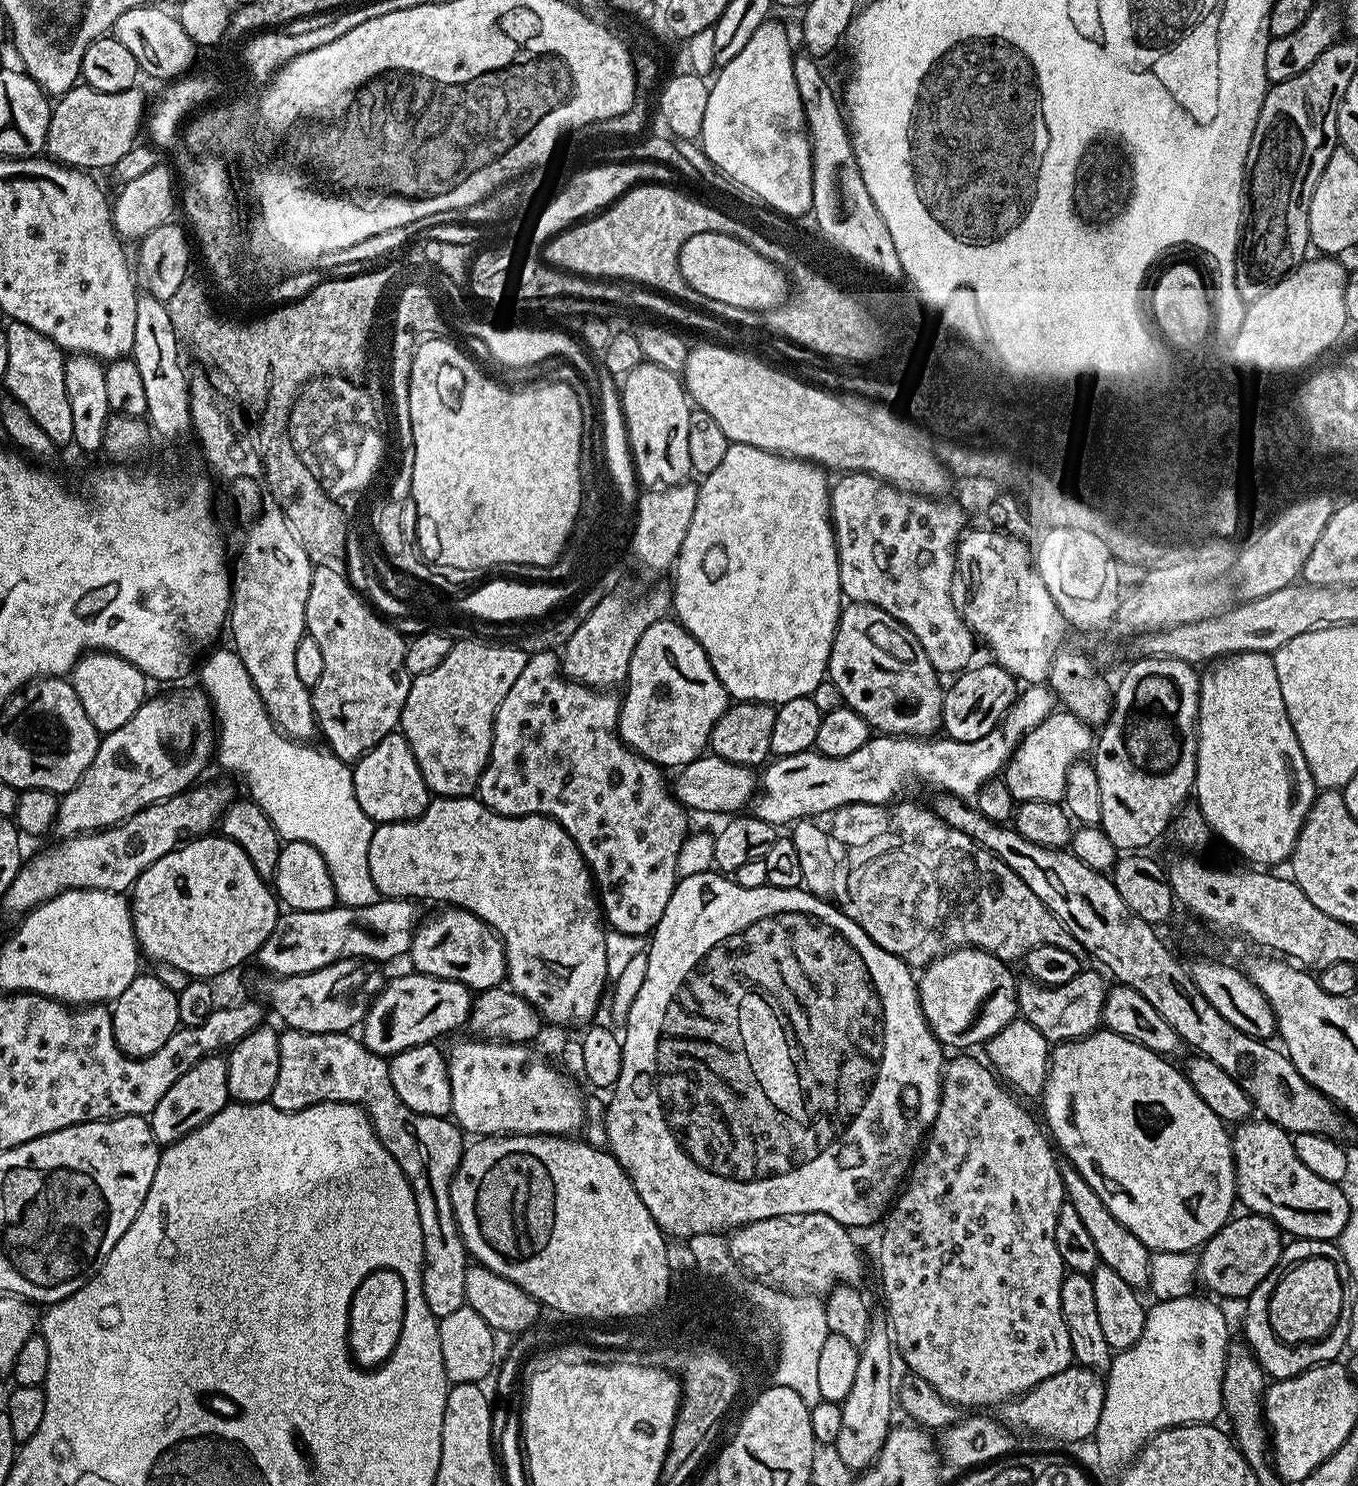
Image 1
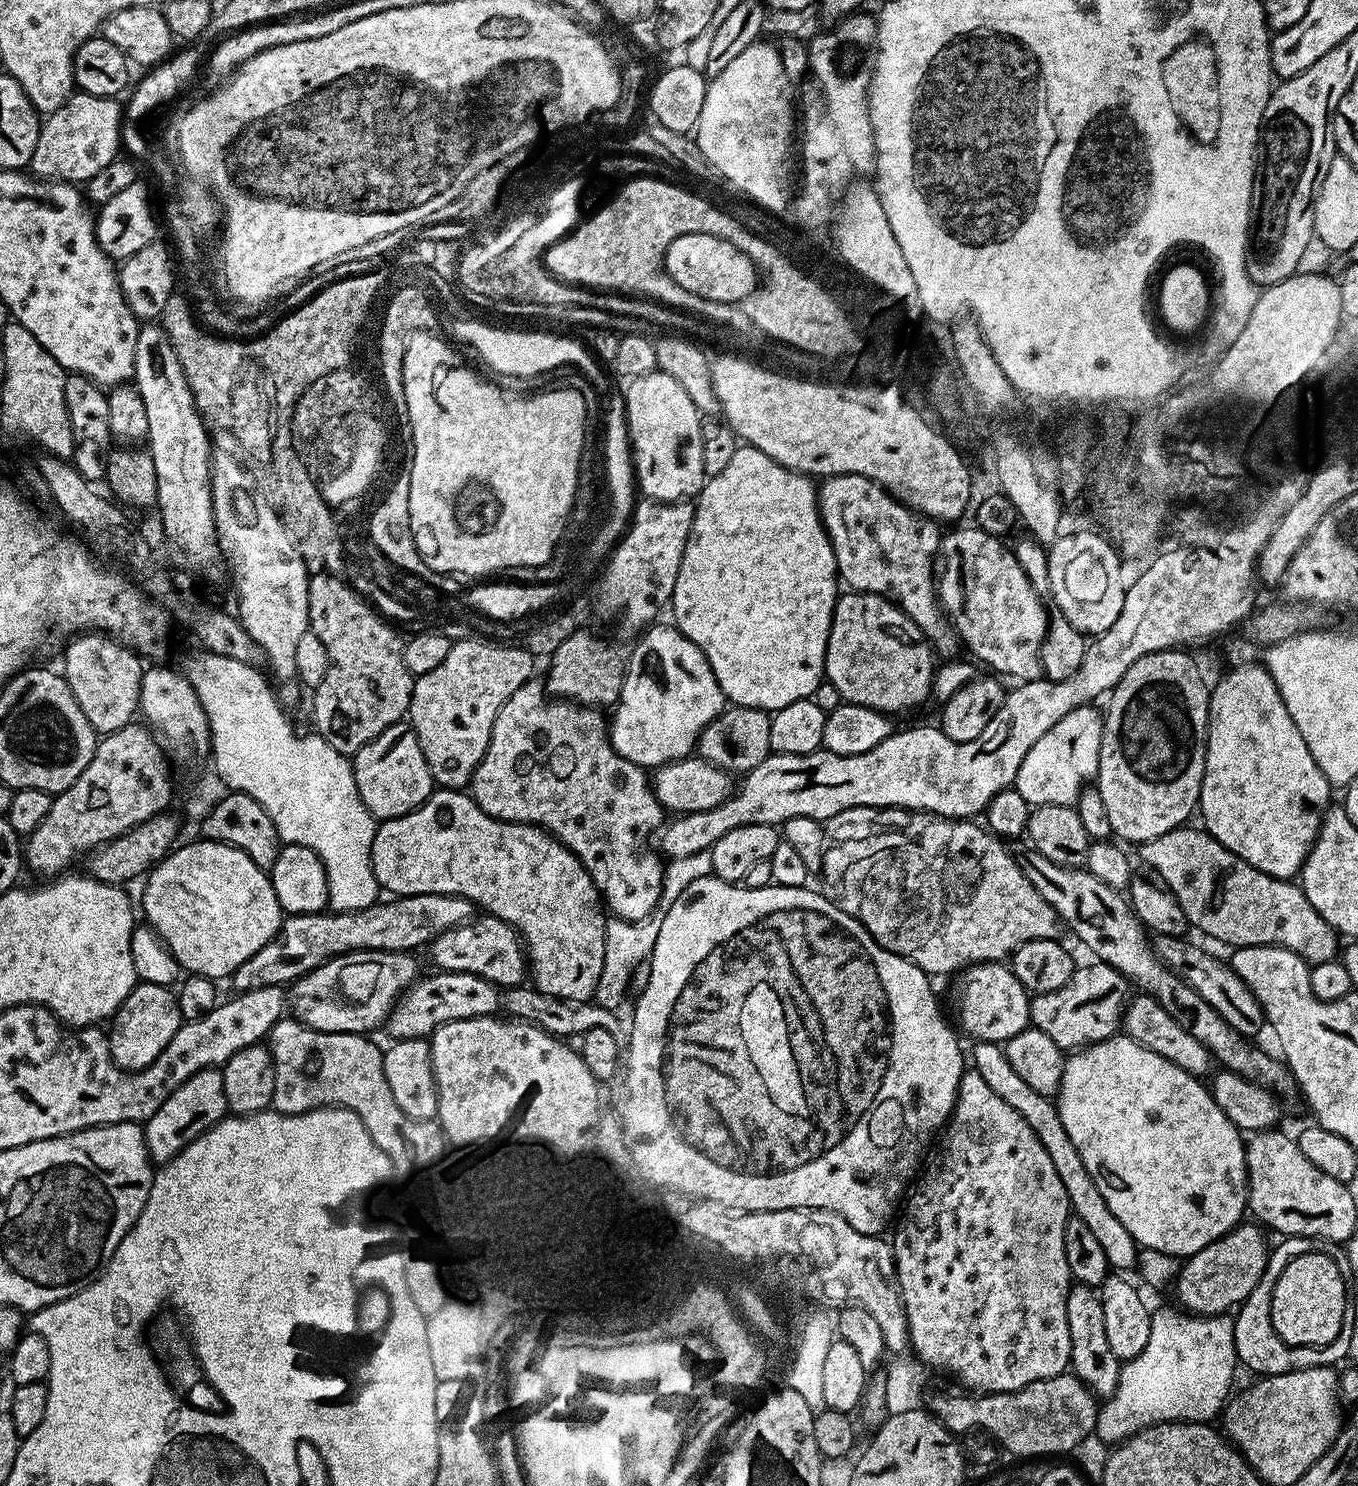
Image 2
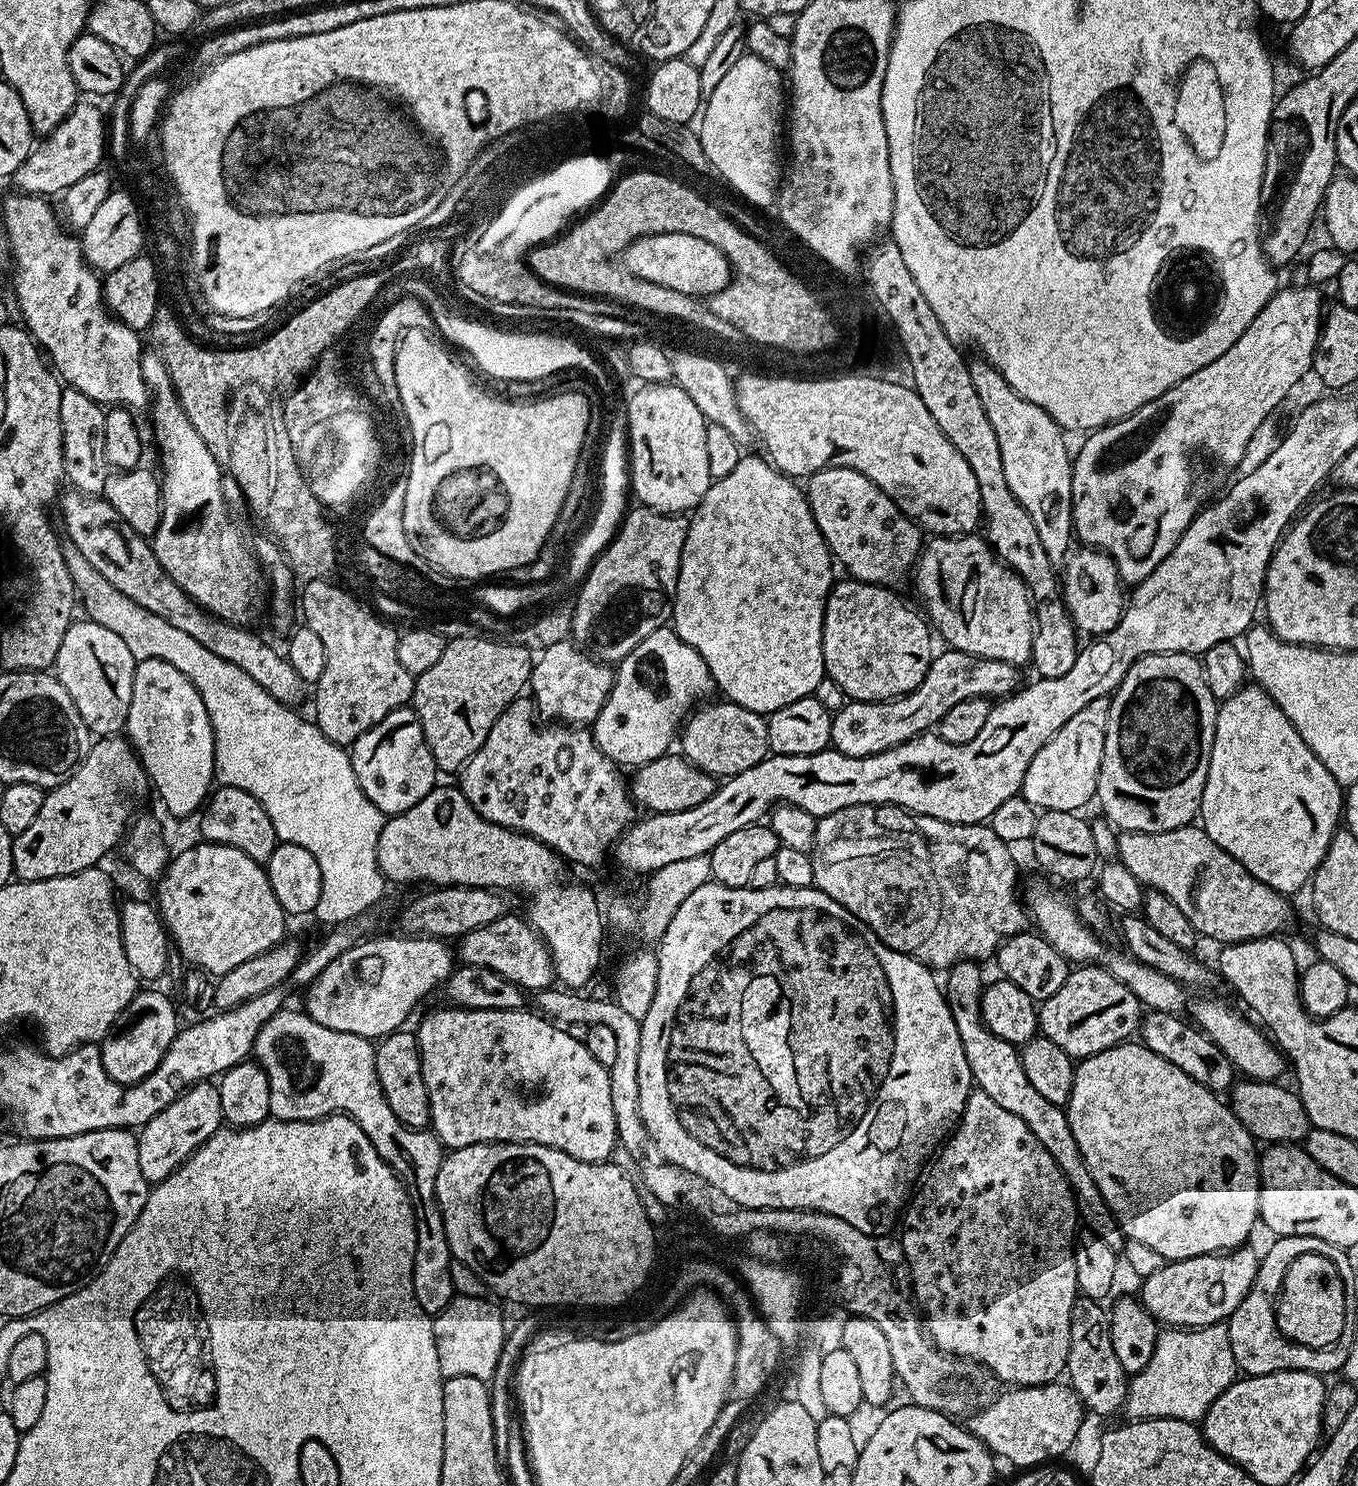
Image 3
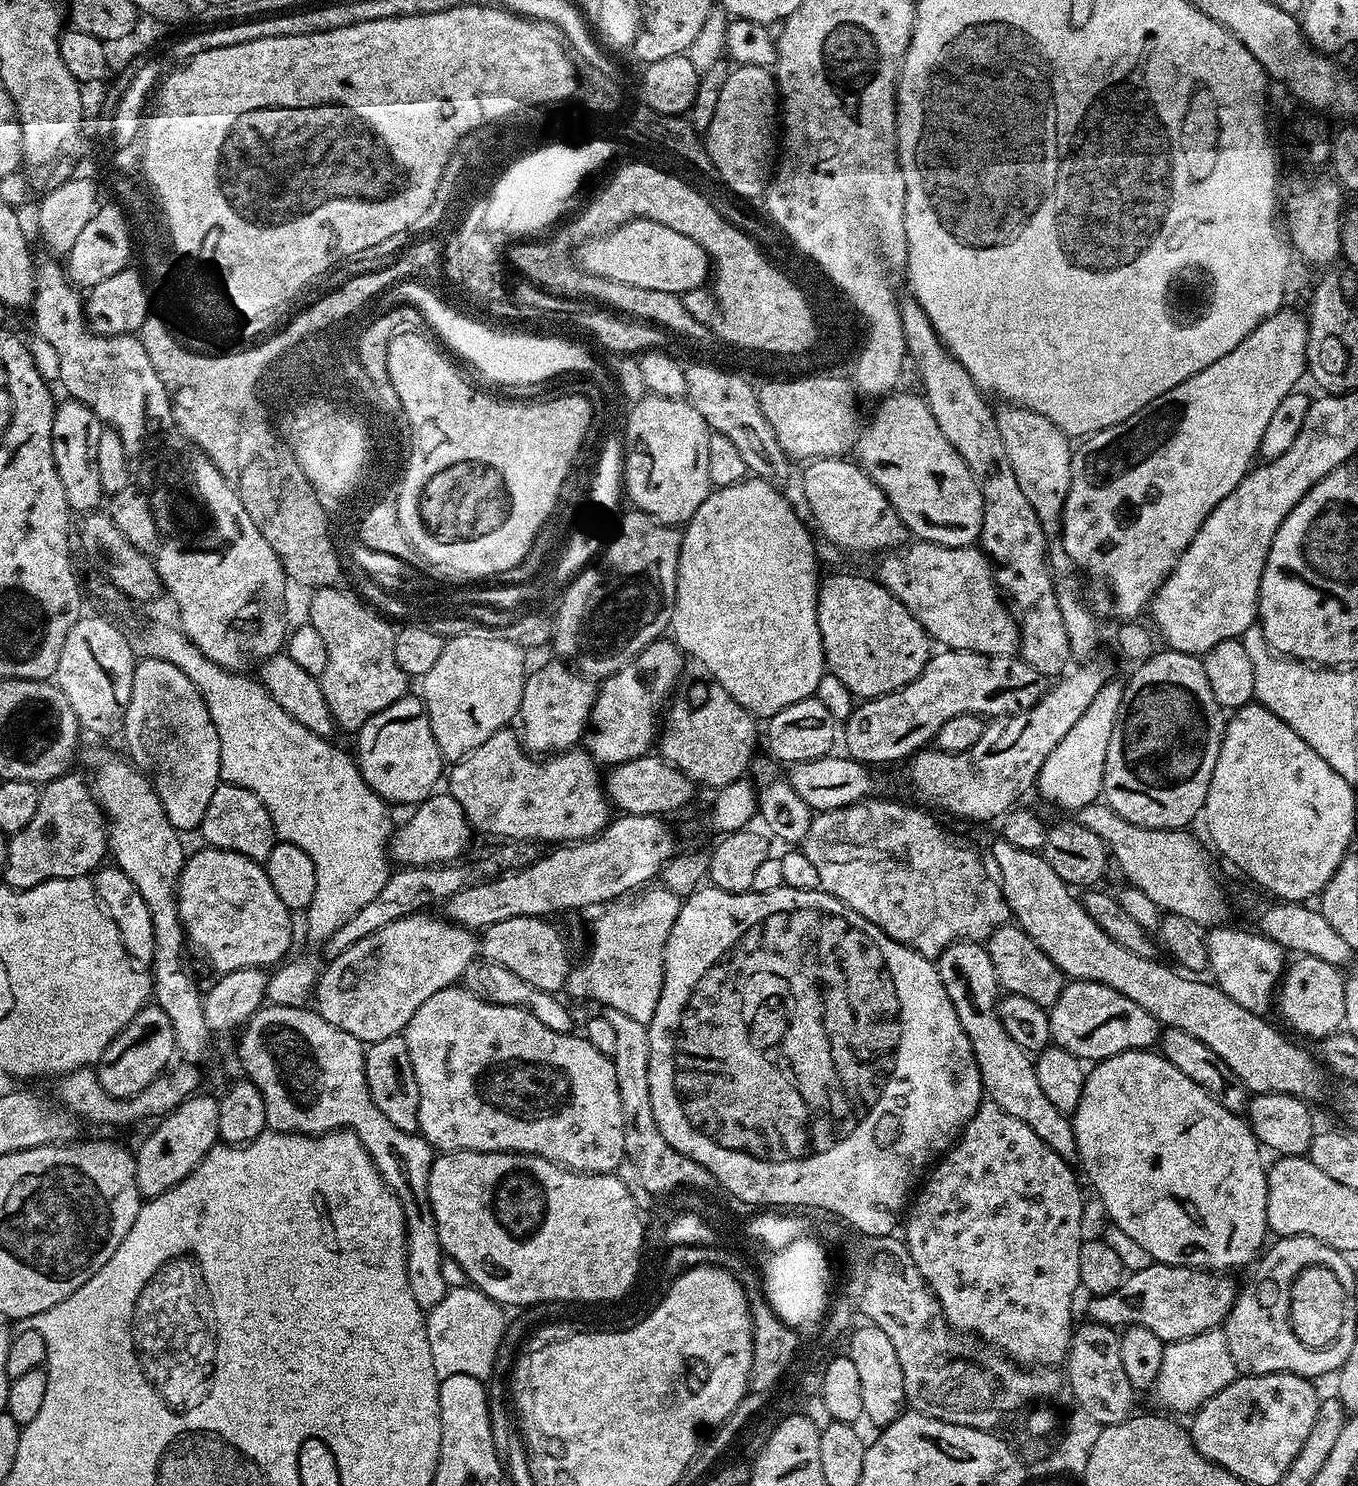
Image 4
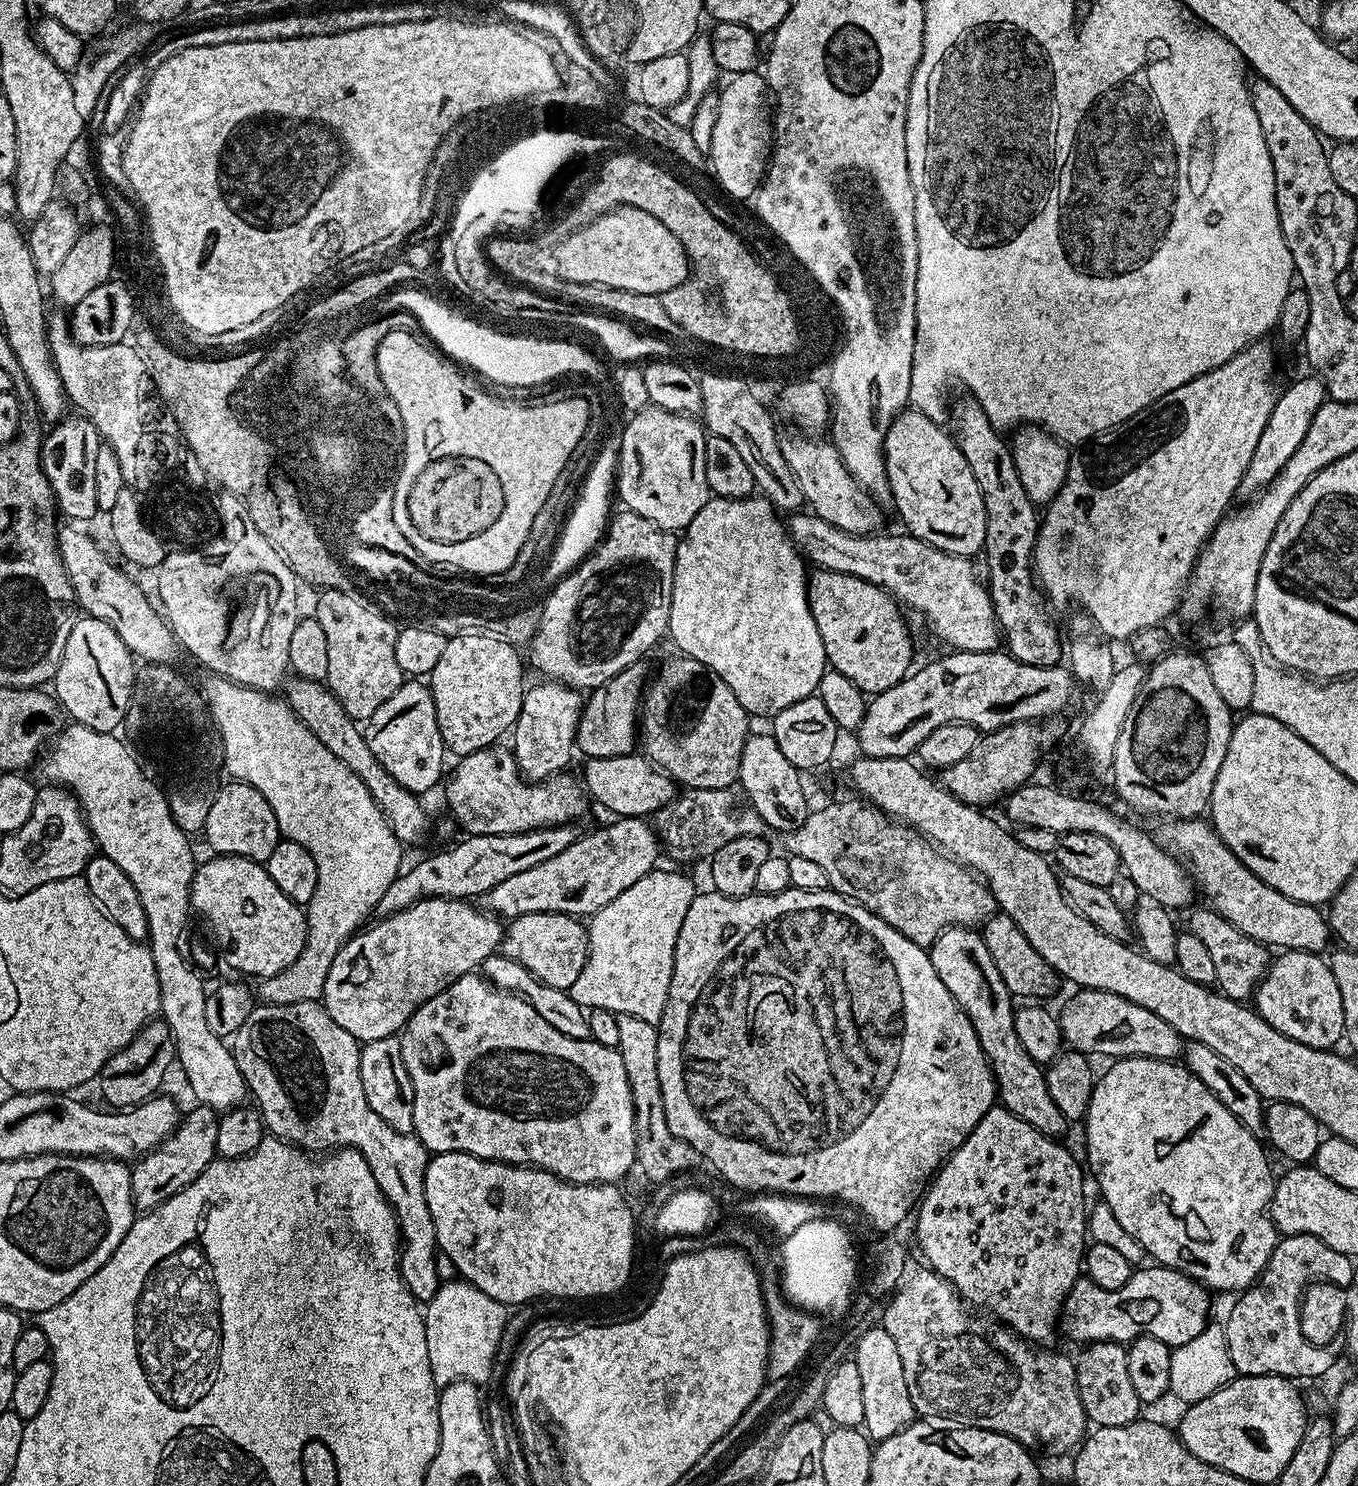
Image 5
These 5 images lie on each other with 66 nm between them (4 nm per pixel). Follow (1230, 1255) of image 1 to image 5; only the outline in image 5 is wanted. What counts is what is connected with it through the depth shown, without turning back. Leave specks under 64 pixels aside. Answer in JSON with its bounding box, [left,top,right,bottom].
[1059,1267,1213,1349]

